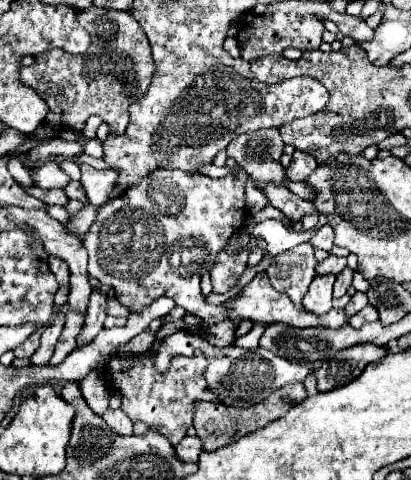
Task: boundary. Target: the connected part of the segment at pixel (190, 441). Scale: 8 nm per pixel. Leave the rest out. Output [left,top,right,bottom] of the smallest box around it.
[176,437,202,463]

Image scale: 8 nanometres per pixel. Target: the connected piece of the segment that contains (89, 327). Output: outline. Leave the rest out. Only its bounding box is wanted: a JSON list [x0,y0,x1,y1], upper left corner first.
[78,291,106,347]

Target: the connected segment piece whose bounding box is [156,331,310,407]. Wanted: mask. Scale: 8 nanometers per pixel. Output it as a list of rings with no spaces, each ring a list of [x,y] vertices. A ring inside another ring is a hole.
[[[176,331],[174,335],[166,337],[160,343],[158,355],[156,355],[156,367],[160,371],[168,369],[170,359],[176,353],[182,351],[194,351],[200,349],[206,359],[208,359],[208,371],[206,371],[206,379],[208,385],[212,387],[212,391],[218,393],[220,401],[228,407],[250,407],[252,403],[260,403],[260,399],[264,399],[264,395],[270,395],[272,391],[284,387],[286,383],[294,383],[294,381],[304,381],[304,377],[310,373],[304,365],[298,363],[290,363],[278,355],[274,355],[268,349],[242,349],[238,345],[228,345],[228,347],[216,347],[212,343],[208,343],[204,337],[200,335],[190,335],[186,331]]]

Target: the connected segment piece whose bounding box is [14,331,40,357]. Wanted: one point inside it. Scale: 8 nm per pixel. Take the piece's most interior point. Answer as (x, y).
(27, 349)

